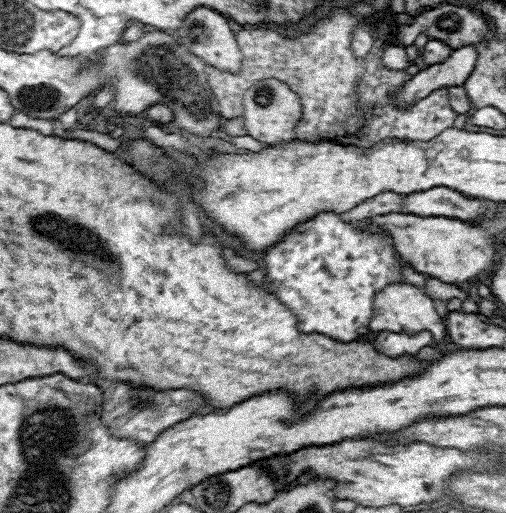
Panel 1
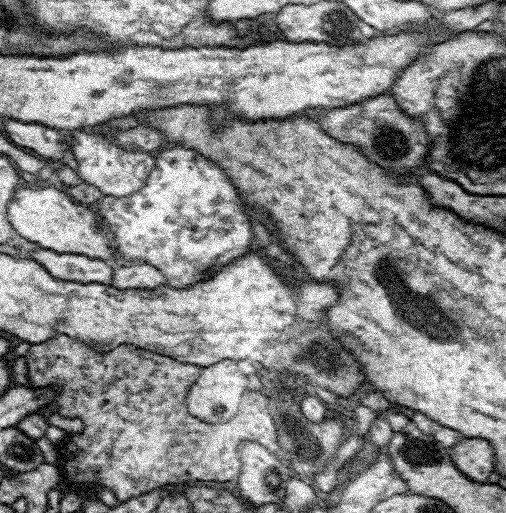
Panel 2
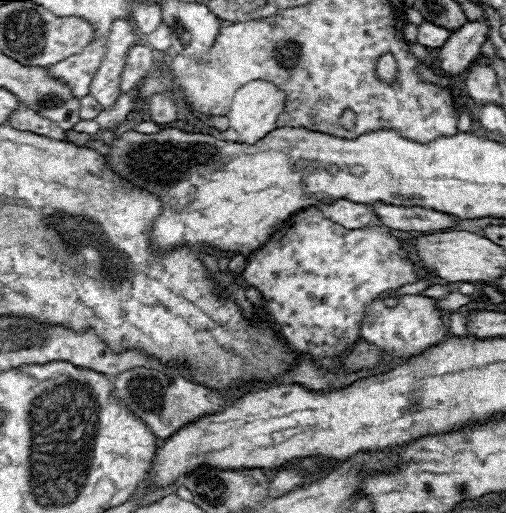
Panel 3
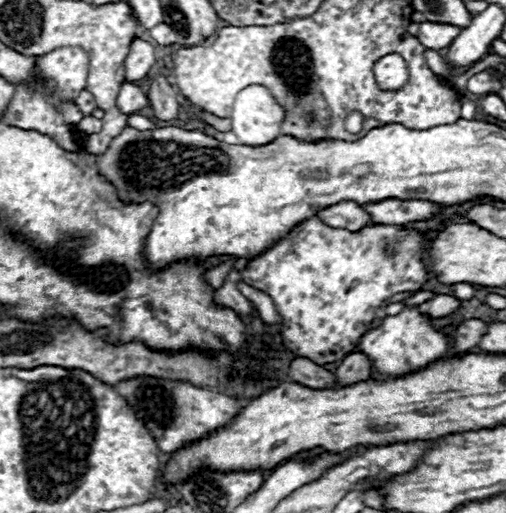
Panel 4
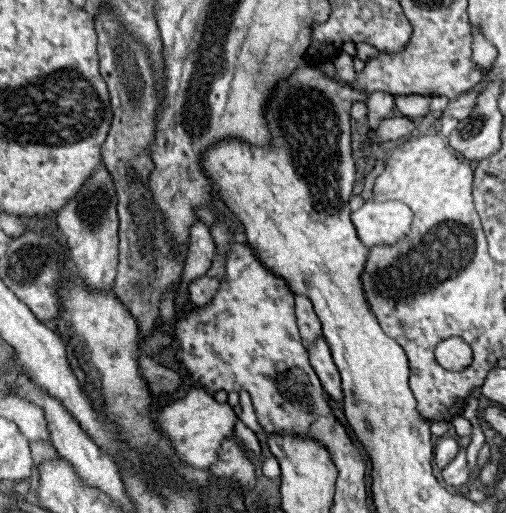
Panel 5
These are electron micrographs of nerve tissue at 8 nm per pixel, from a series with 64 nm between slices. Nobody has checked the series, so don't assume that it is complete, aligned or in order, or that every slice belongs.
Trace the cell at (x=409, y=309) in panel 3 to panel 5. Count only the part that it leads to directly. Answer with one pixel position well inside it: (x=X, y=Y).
(x=195, y=424)

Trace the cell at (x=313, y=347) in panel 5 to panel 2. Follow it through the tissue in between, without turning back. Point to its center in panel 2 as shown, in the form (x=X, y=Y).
(x=71, y=267)

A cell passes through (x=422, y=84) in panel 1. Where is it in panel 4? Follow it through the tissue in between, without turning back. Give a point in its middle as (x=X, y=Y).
(x=475, y=42)

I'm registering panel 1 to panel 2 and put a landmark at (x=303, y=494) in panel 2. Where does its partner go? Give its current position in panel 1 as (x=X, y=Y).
(x=157, y=20)

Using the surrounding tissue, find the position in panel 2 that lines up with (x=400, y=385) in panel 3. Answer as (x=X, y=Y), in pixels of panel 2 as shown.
(x=126, y=97)

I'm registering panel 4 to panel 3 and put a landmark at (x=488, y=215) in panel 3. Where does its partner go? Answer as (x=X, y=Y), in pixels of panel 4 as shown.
(x=487, y=203)

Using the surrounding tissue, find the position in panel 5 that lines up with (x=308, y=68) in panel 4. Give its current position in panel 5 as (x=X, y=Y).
(x=444, y=269)

